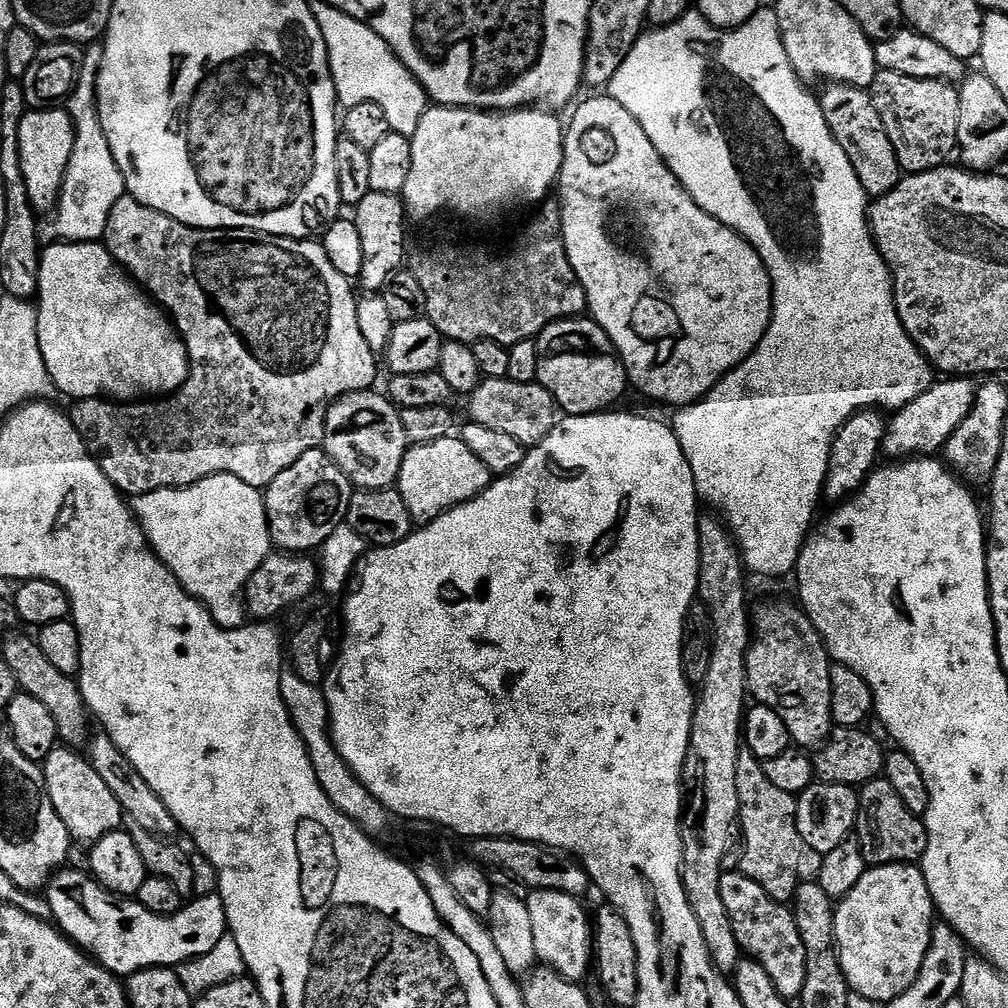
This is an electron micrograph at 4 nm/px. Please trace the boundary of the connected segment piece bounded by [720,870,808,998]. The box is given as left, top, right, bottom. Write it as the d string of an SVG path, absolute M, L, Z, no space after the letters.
M725 871L720 884L723 901L731 914L741 949L767 968L782 995L799 997L808 978L808 950L804 945L795 911L787 903L774 899L757 880L745 876L743 871Z

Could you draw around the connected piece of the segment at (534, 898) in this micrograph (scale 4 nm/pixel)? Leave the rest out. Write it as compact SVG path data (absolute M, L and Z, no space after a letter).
M546 890L533 891L527 897L530 916L534 918L534 946L537 957L547 965L561 972L563 976L580 982L587 974L588 967L594 964L594 924L590 912L583 908L575 896Z

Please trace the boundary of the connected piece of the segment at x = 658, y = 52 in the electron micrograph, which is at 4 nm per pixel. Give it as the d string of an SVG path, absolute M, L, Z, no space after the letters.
M764 6L741 28L721 30L714 27L699 11L693 10L686 13L681 20L656 26L651 30L645 31L638 38L634 50L630 50L618 74L614 74L614 78L606 85L607 91L612 99L626 106L626 110L630 110L634 118L638 118L642 130L646 130L646 134L652 139L672 173L679 177L684 188L698 202L698 206L702 206L702 210L709 212L715 220L721 220L725 226L739 232L760 253L768 268L768 275L772 277L774 293L772 321L760 345L735 370L726 373L706 393L704 399L681 407L677 411L680 413L670 420L670 427L680 439L680 444L690 462L696 479L696 491L707 503L709 500L716 508L724 507L723 515L741 546L747 571L757 572L760 576L784 576L787 572L789 575L800 561L804 541L813 531L812 519L816 516L816 503L821 503L822 500L824 481L828 478L832 444L840 427L856 412L905 408L934 383L934 375L932 376L934 368L928 357L920 351L912 335L906 331L904 323L900 321L898 293L894 287L892 270L872 237L868 191L862 186L852 159L834 138L820 109L819 99L804 89L807 88L805 81L800 79L784 45L779 15L773 9L771 12L768 6Z

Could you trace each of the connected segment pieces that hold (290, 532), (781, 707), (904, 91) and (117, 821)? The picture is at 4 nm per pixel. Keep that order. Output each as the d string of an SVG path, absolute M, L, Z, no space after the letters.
M323 447L306 450L294 466L282 470L282 474L263 489L273 545L285 552L305 554L319 549L326 538L347 521L353 491L354 485L348 475L330 459Z
M768 604L757 616L755 613L754 635L748 649L748 690L759 703L768 704L782 713L797 745L820 746L834 731L834 660L807 612L793 604Z
M897 72L887 73L884 92L888 95L887 111L896 119L896 153L905 173L915 174L943 168L957 151L960 90L946 80L910 78Z
M58 746L42 761L42 767L50 794L50 802L54 802L58 816L62 818L62 822L66 822L66 830L71 834L73 841L80 843L81 840L85 846L91 846L97 844L102 838L106 838L106 834L117 831L123 825L126 817L123 806L114 796L114 790L110 790L110 786L106 784L102 774L98 774L98 770L94 770L91 759L87 755L79 756L76 752L79 751L75 747Z

